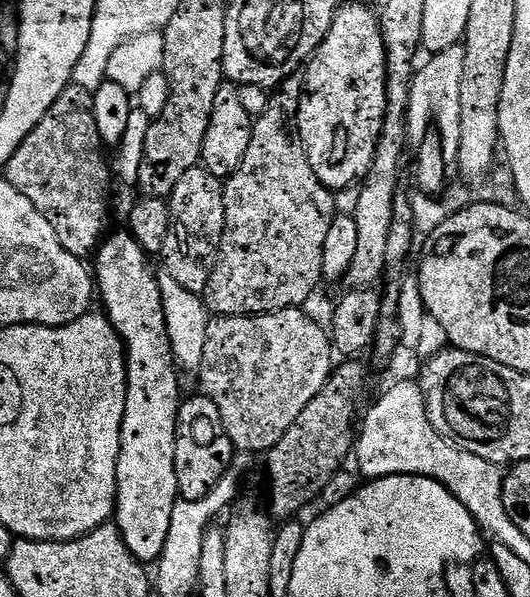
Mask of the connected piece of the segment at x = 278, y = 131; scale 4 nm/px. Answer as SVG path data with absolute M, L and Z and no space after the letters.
M300 73L292 74L277 87L265 111L256 115L251 144L247 156L236 172L224 179L225 227L217 262L209 273L209 283L203 295L206 310L213 316L230 314L272 314L274 310L304 307L305 301L323 282L323 244L333 219L339 213L334 191L321 183L305 155L301 139L297 137L297 113L305 79Z

